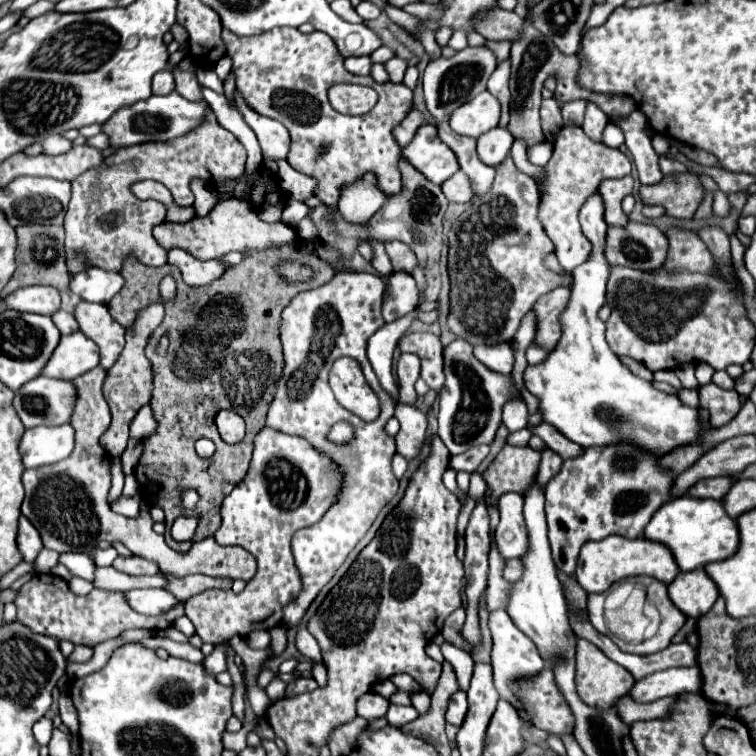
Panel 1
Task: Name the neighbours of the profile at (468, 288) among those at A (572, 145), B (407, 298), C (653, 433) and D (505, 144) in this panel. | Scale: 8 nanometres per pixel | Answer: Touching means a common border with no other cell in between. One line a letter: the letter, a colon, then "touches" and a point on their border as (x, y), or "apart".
A: touches (541, 221)
B: apart
C: touches (572, 280)
D: touches (502, 161)

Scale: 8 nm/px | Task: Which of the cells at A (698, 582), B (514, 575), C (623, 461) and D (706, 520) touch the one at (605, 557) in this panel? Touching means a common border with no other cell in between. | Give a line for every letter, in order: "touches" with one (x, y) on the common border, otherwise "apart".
A: touches (674, 577)
B: apart
C: touches (601, 539)
D: touches (667, 547)

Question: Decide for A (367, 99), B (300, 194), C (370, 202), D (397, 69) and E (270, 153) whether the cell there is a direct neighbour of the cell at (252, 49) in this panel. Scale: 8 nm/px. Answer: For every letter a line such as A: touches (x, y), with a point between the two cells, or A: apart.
A: touches (351, 83)
B: touches (305, 175)
C: touches (357, 179)
D: touches (395, 83)
E: touches (270, 118)

